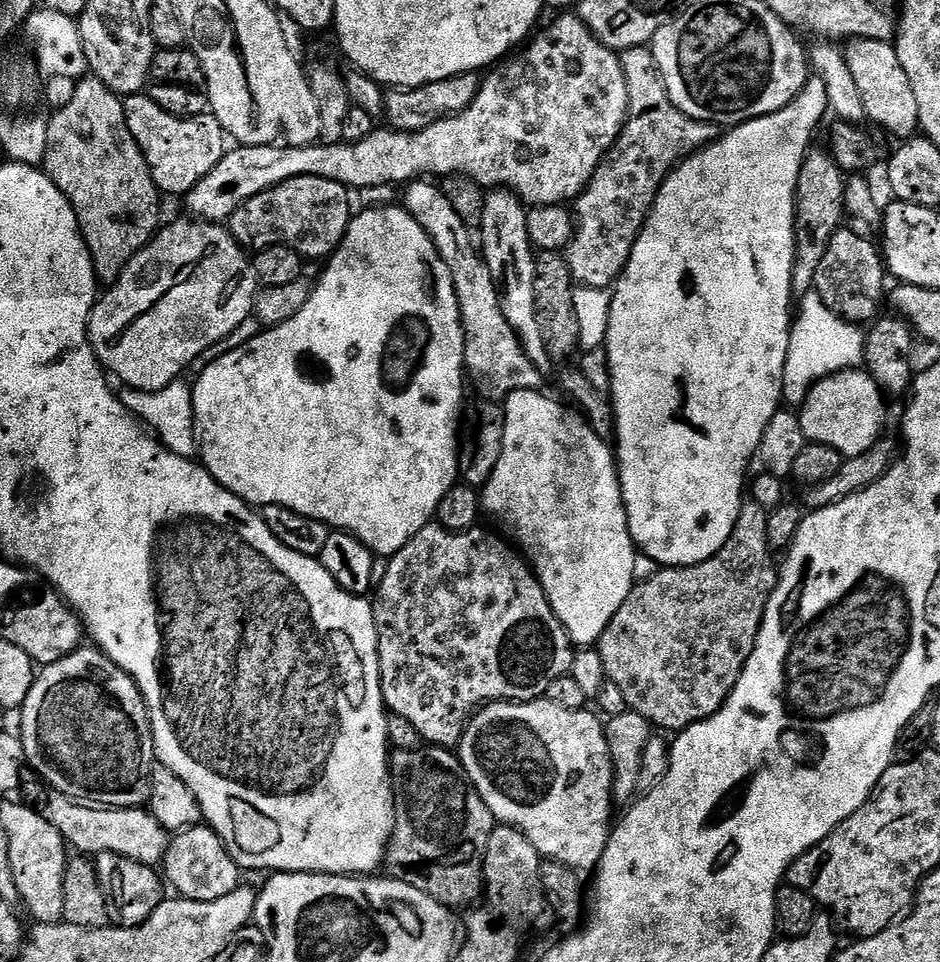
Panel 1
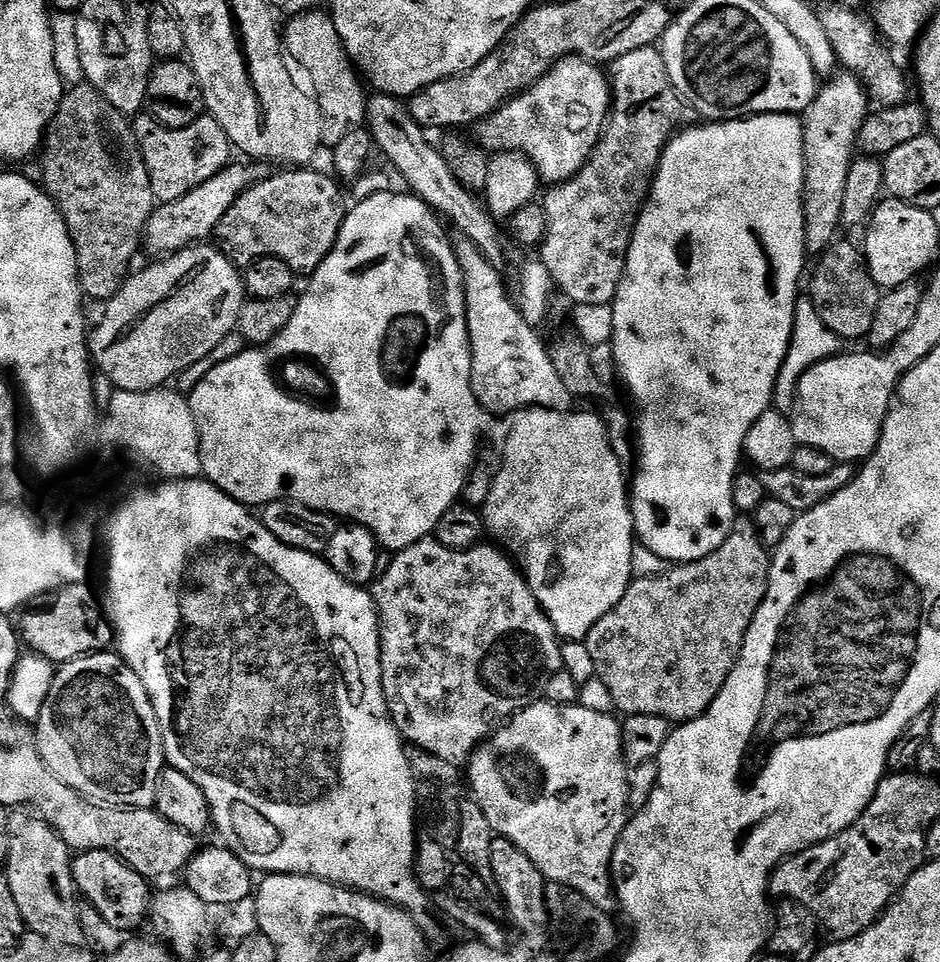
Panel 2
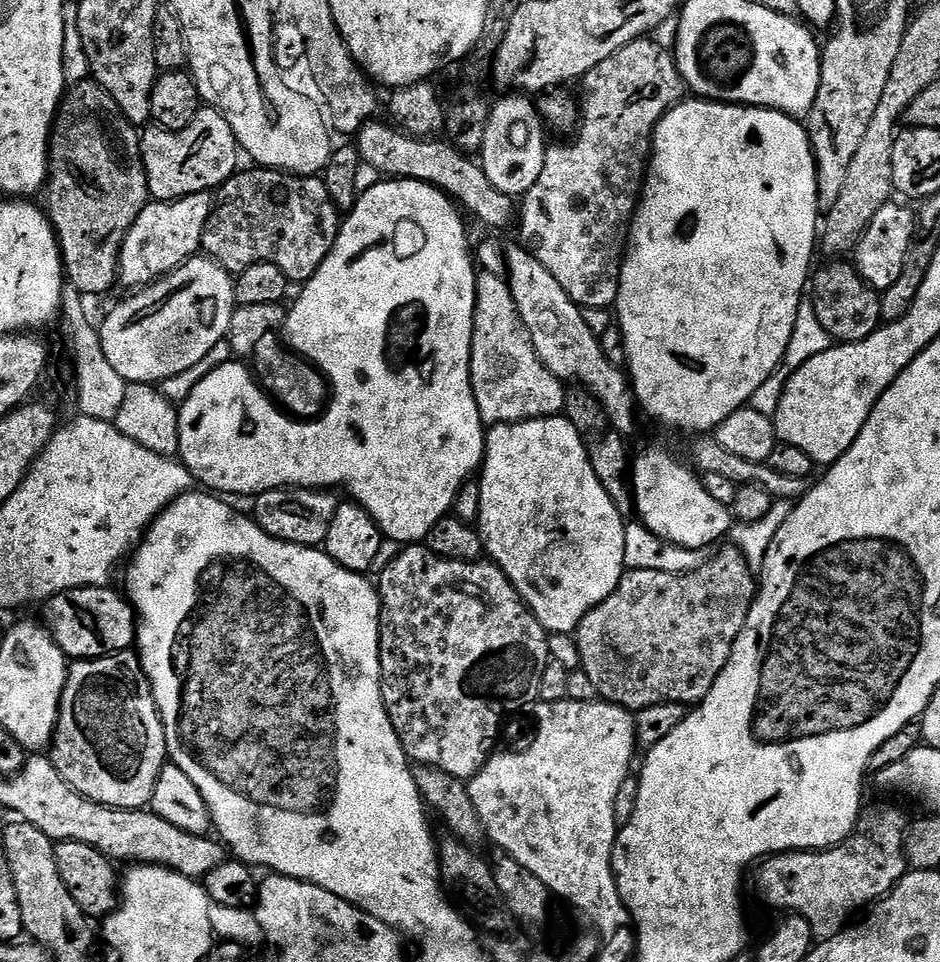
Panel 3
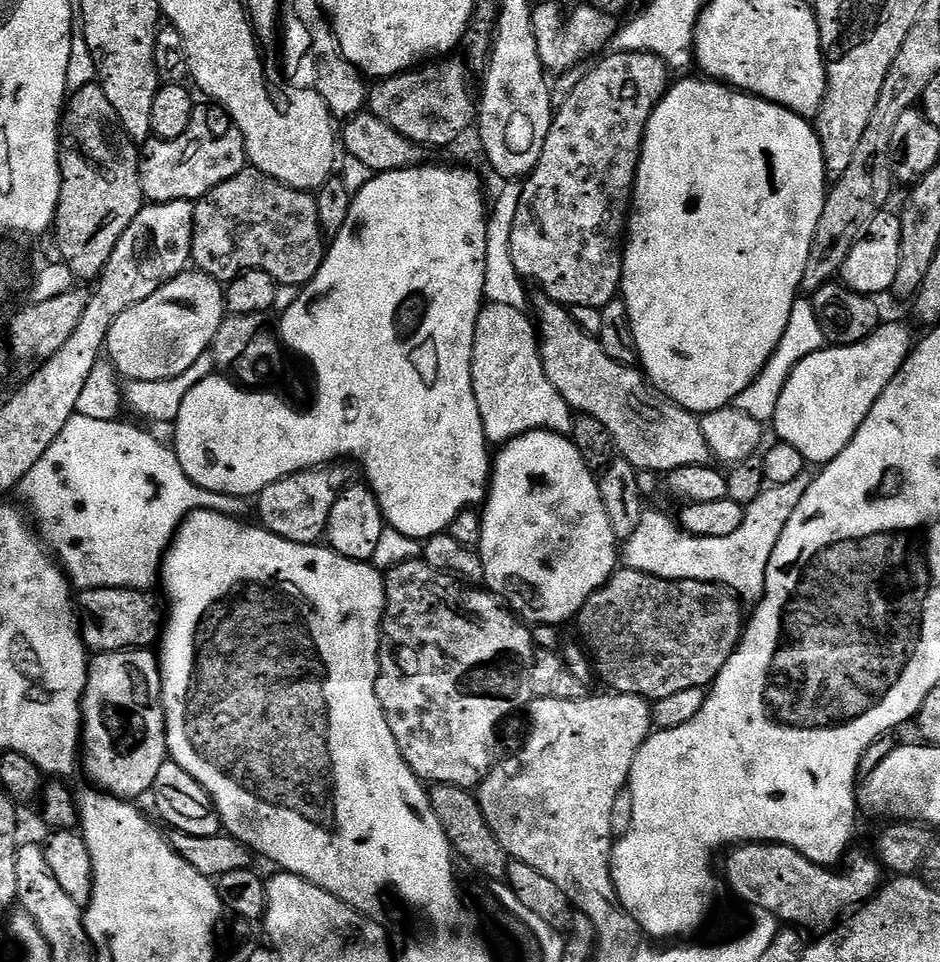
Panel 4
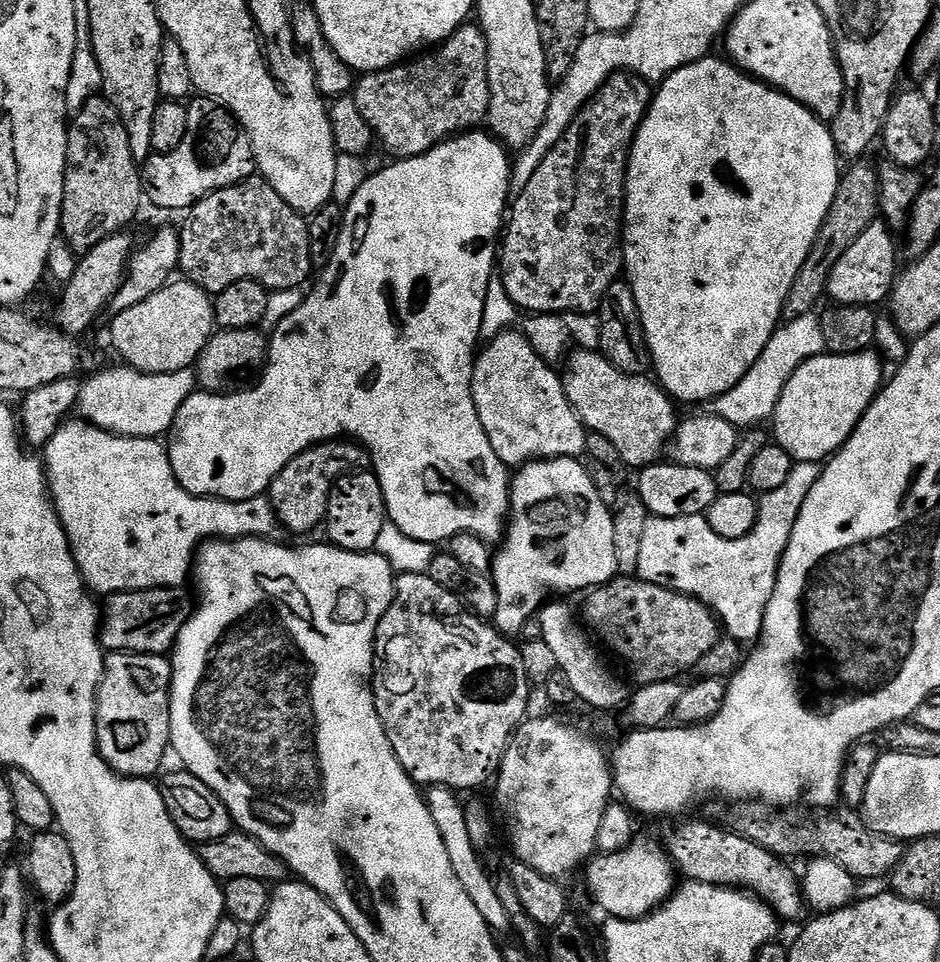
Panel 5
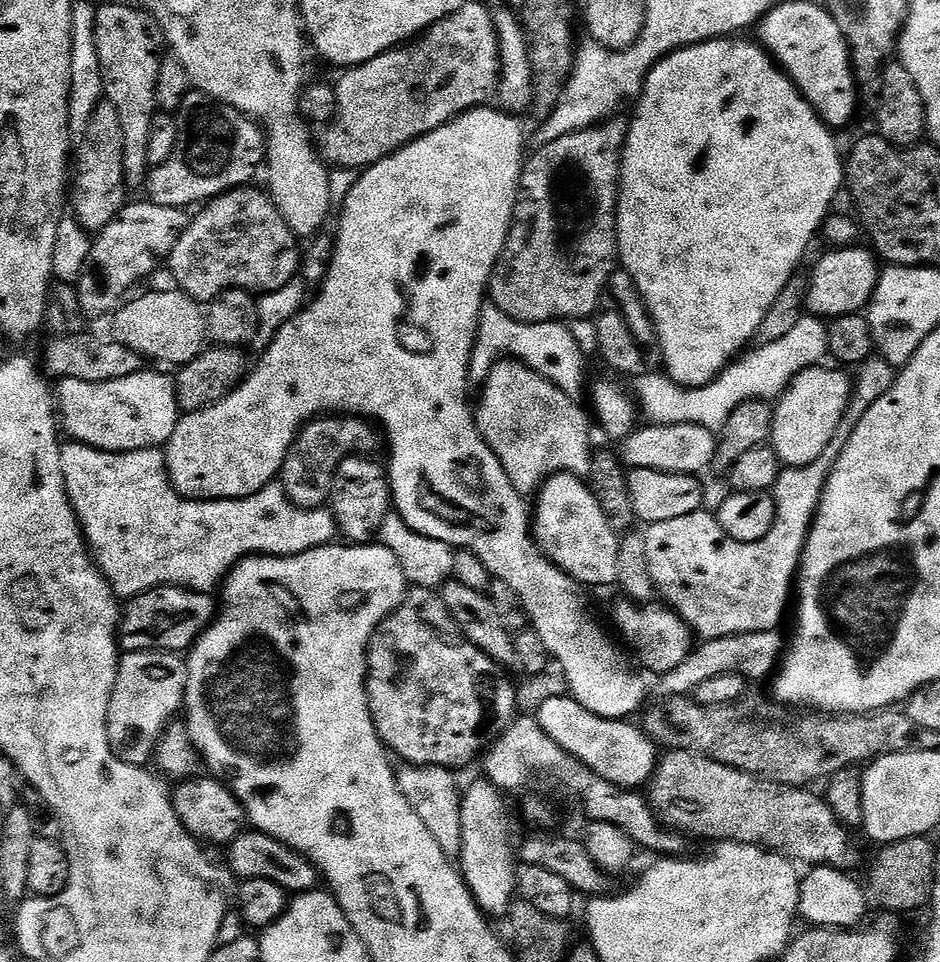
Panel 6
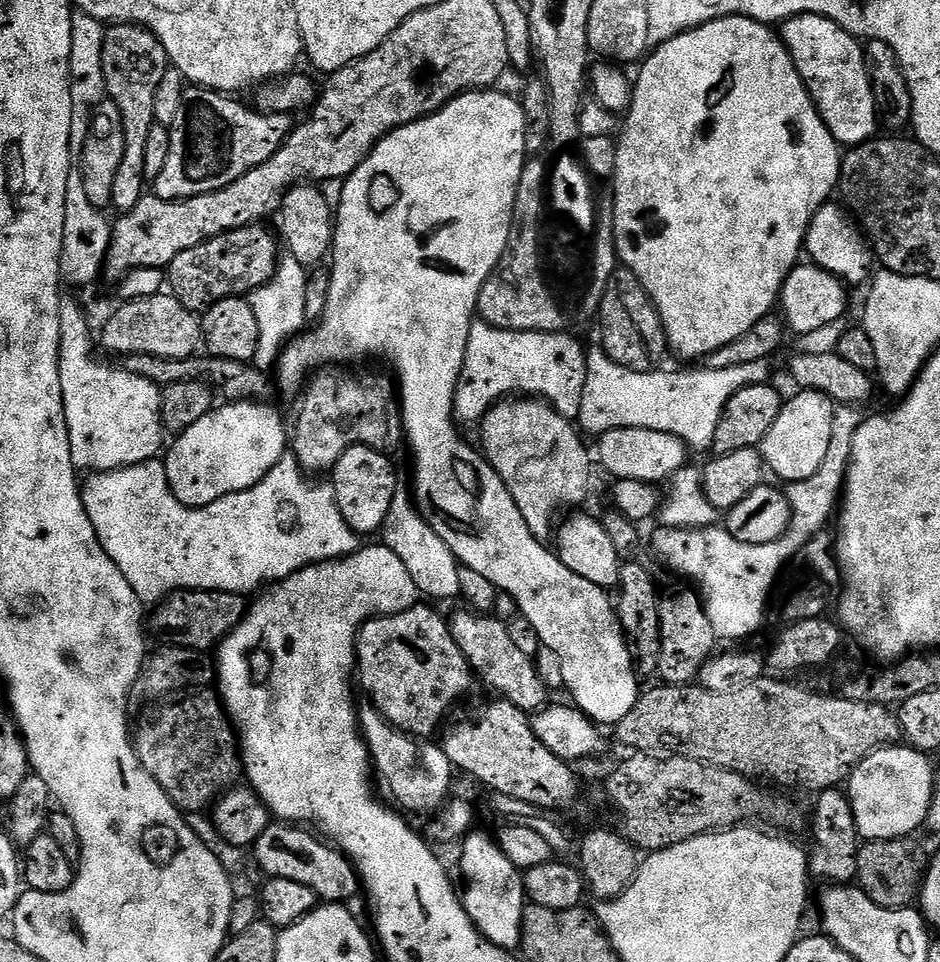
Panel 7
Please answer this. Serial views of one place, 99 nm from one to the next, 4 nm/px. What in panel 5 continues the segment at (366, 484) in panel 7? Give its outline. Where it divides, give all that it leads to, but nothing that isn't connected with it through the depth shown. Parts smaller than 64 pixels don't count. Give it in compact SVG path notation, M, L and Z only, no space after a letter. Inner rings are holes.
M352 470L339 476L334 482L322 525L323 531L328 531L327 543L333 548L341 548L347 552L373 551L378 542L378 534L381 533L383 524L388 521L386 498L382 494L382 486L375 471Z

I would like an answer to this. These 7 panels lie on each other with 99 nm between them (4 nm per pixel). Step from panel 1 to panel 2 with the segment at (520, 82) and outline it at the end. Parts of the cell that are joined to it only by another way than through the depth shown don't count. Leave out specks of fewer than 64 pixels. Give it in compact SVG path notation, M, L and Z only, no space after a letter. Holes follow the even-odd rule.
M569 54L557 60L529 88L505 100L499 108L480 121L474 136L480 147L489 153L495 154L505 149L524 153L524 157L536 167L536 174L541 181L551 186L569 180L584 168L600 140L600 135L604 132L611 106L612 85L605 69L591 60ZM264 162L236 163L229 163L228 167L214 174L214 178L202 182L202 186L190 190L190 194L178 198L173 204L160 204L153 211L148 225L144 228L142 241L143 247L153 252L153 257L171 256L173 252L180 252L197 242L207 241L215 233L222 214L226 214L226 210L234 206L234 202L250 185L257 184L270 174L269 165Z

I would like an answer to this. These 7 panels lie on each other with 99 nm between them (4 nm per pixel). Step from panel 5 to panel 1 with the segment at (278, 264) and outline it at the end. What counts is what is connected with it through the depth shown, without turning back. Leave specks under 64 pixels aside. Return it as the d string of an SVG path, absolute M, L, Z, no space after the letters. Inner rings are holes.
M290 178L242 202L226 222L226 227L249 253L255 254L270 246L286 246L293 248L305 261L323 261L339 248L352 221L354 207L348 196L351 196L350 190L338 182L330 182L330 178Z

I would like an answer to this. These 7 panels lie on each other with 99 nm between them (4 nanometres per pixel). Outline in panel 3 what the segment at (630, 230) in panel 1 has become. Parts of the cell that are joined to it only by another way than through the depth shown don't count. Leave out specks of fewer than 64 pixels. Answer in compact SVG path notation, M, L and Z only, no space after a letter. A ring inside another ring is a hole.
M641 38L622 46L622 50L610 54L610 58L606 58L606 62L598 62L598 66L594 66L594 70L587 72L582 77L583 84L584 104L582 100L582 119L579 121L578 131L575 133L575 135L577 134L576 141L573 144L553 143L549 147L542 166L542 174L538 174L538 182L534 182L534 186L530 186L528 193L522 197L522 209L518 214L518 225L520 224L518 240L526 251L534 254L534 258L538 258L538 262L542 262L542 266L546 266L546 270L550 270L550 274L554 274L554 279L561 284L562 290L566 290L569 298L582 310L586 308L611 309L618 298L620 268L624 265L624 254L628 246L628 229L632 217L636 214L636 206L648 175L648 166L652 158L652 139L656 133L656 127L675 104L679 104L681 100L685 99L686 85L684 79L680 77L680 72L676 69L675 55L669 49L657 44L652 38Z

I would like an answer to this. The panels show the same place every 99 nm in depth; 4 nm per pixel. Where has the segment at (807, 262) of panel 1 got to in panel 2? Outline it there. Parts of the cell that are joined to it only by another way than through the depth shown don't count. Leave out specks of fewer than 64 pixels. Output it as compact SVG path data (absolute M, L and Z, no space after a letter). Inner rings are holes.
M840 70L819 89L814 102L803 113L804 125L804 246L809 253L825 252L828 245L837 239L836 231L842 228L842 198L846 194L846 178L850 178L850 166L854 159L860 131L870 115L870 97L864 91L857 76L847 70Z

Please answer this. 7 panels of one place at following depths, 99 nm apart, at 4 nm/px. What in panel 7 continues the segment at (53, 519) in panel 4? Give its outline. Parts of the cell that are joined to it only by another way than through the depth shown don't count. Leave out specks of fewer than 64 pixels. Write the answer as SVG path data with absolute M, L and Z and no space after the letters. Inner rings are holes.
M286 454L277 464L262 478L253 488L247 488L241 492L231 492L228 496L218 498L210 502L205 508L188 508L172 493L168 487L166 470L164 469L163 459L148 460L144 464L135 464L129 468L118 468L113 472L97 472L87 477L88 481L83 481L82 495L84 497L84 509L94 526L96 536L100 539L100 545L106 550L106 554L116 563L118 570L130 582L130 586L138 594L138 598L145 605L152 606L165 599L174 592L183 592L185 590L195 590L197 592L234 592L237 594L255 593L261 586L271 585L277 580L285 580L295 572L301 572L310 564L323 564L326 560L338 560L342 556L351 556L357 551L358 533L352 529L342 518L342 514L336 505L336 495L332 489L331 483L308 484L309 477L306 475L295 455Z

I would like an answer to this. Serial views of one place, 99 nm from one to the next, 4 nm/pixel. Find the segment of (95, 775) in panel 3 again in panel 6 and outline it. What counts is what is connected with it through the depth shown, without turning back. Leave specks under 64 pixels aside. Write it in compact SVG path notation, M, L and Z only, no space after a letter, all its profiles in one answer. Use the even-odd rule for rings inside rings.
M159 650L155 652L124 652L122 656L122 663L120 666L120 678L116 682L116 688L112 691L112 711L110 713L110 731L112 733L112 739L115 747L118 749L121 756L124 759L129 760L131 764L138 764L141 766L147 765L149 761L156 755L156 749L161 740L164 739L168 724L176 716L176 711L183 709L186 704L186 697L188 695L188 666L185 657L179 652L161 652Z

